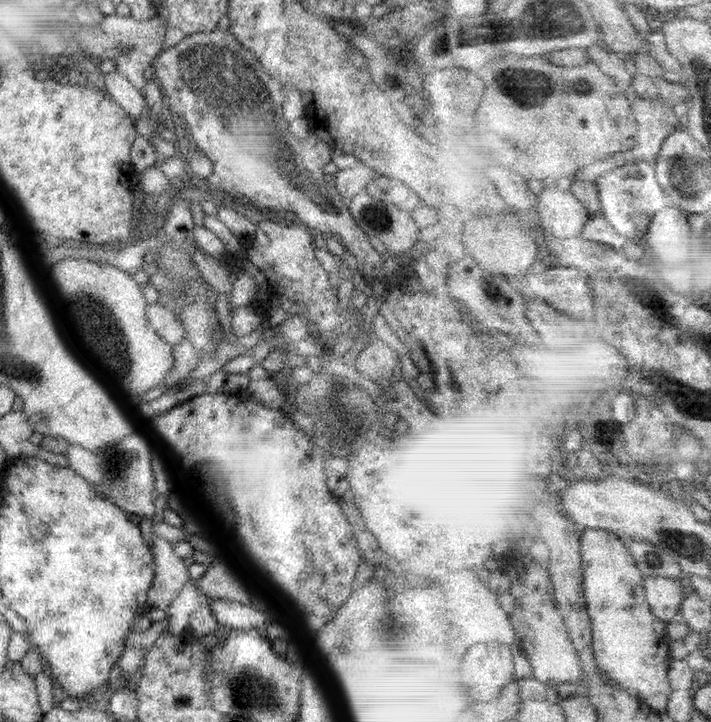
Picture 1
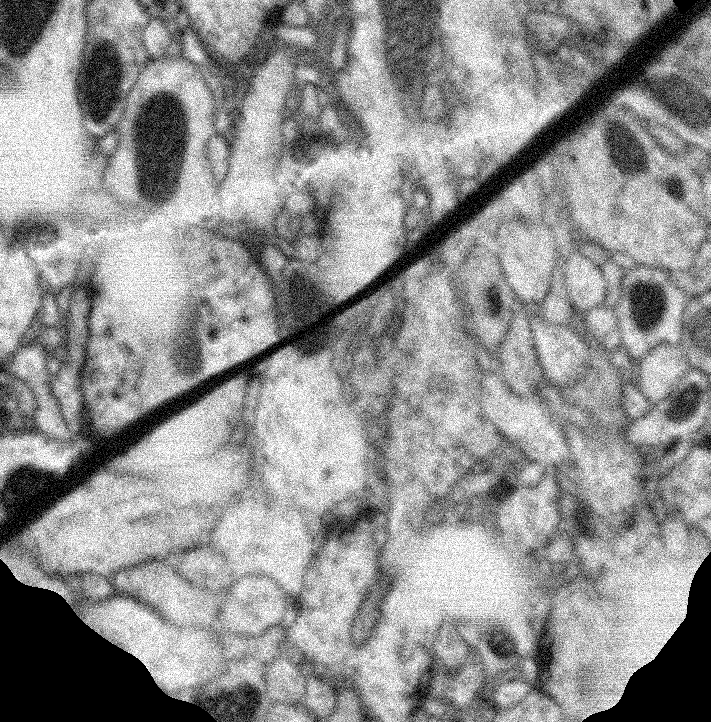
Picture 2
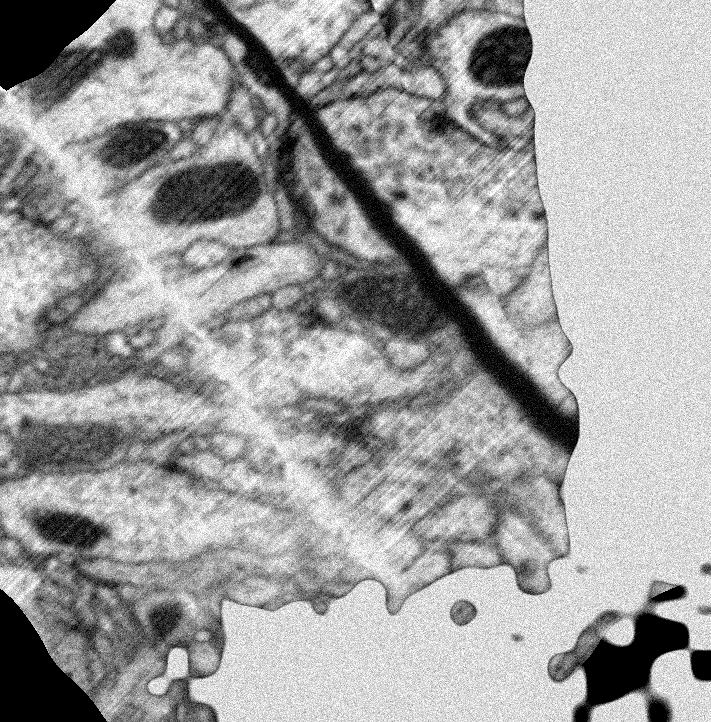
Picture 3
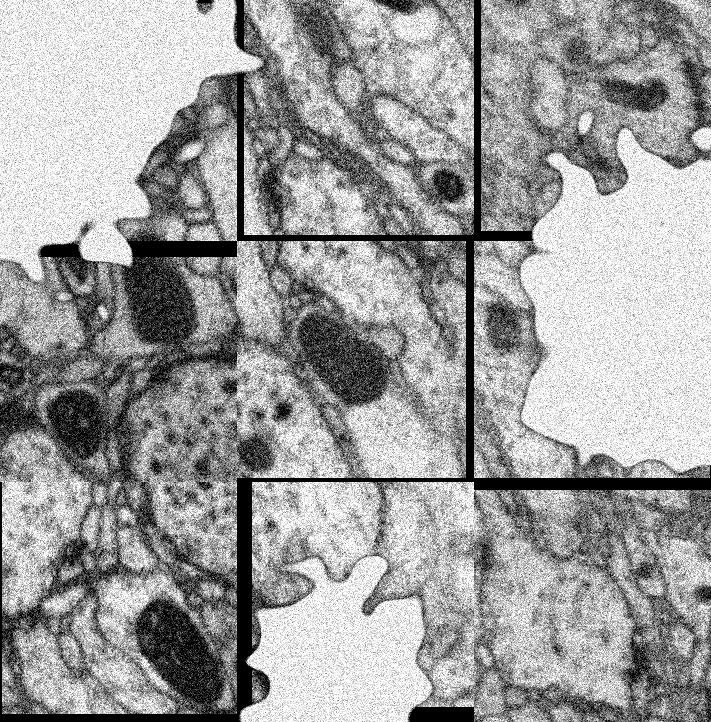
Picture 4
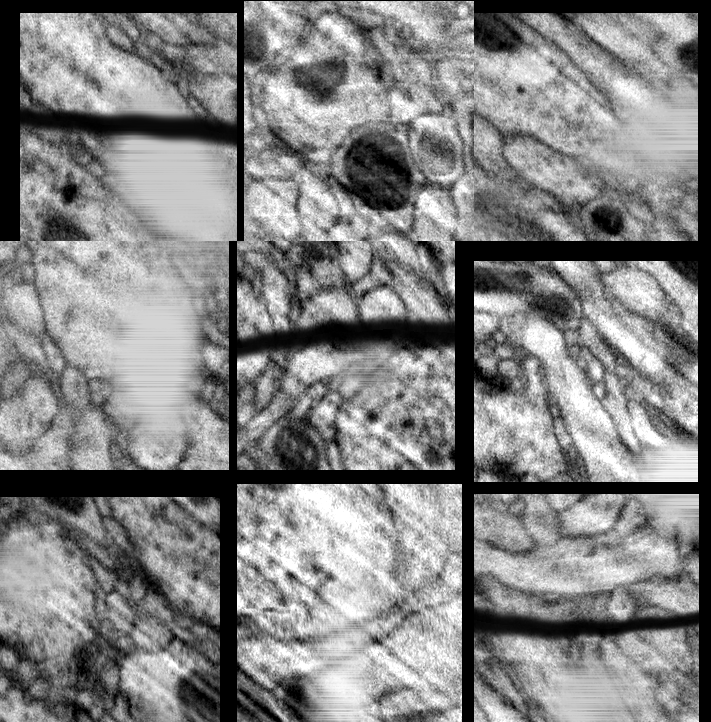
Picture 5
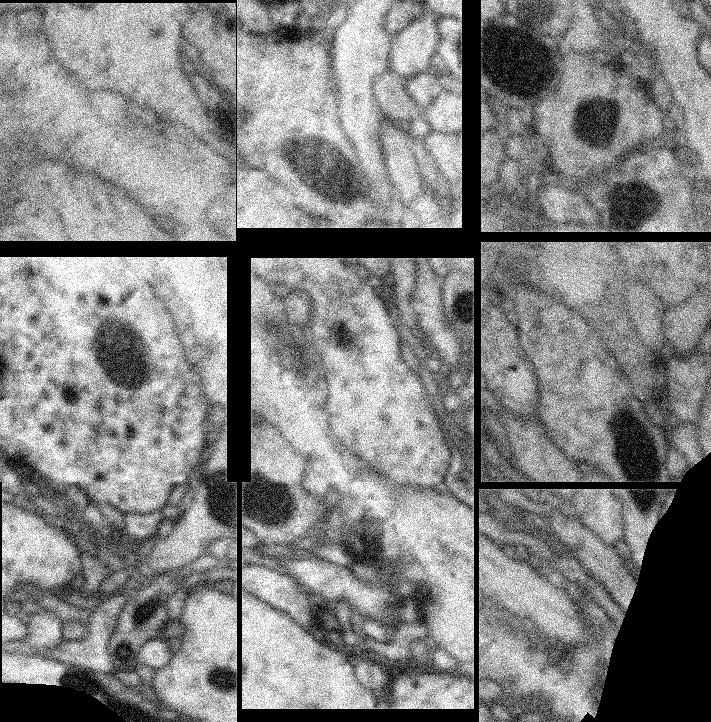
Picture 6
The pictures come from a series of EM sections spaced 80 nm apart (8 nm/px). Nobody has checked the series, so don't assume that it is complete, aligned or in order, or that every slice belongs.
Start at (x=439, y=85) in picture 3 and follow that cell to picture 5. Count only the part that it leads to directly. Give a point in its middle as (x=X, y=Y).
(x=148, y=633)

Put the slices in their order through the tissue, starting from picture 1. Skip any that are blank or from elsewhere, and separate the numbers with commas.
1, 2, 3, 4, 5, 6

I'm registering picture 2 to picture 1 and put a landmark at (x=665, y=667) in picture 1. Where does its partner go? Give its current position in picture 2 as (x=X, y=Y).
(x=407, y=711)

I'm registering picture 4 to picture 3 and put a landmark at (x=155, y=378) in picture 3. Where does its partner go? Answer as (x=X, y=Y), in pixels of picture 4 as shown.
(x=307, y=130)

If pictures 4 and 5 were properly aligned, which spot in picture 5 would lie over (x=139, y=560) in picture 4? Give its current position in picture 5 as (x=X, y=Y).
(x=161, y=634)

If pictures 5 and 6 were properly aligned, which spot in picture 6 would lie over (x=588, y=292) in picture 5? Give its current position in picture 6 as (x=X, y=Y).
(x=598, y=570)

